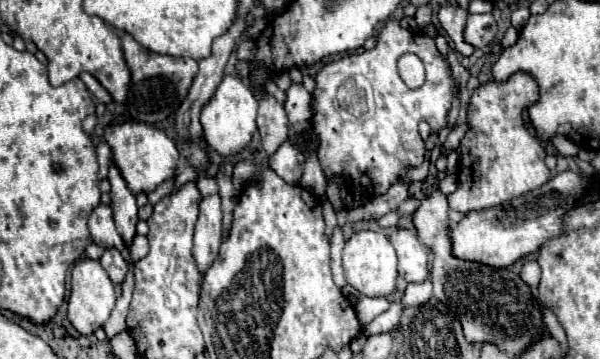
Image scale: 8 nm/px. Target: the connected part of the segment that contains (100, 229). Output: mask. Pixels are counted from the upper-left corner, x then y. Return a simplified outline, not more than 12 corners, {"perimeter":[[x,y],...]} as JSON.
{"perimeter":[[98,205],[88,231],[92,241],[102,247],[118,249],[133,264],[124,247],[108,205]]}

